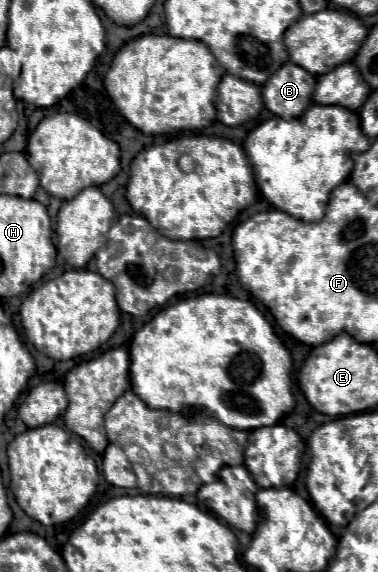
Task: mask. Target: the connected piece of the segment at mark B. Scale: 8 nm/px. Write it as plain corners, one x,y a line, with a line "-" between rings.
286,62
262,86
264,106
276,116
292,120
308,108
314,86
316,86
316,76
304,72
304,68
292,62

